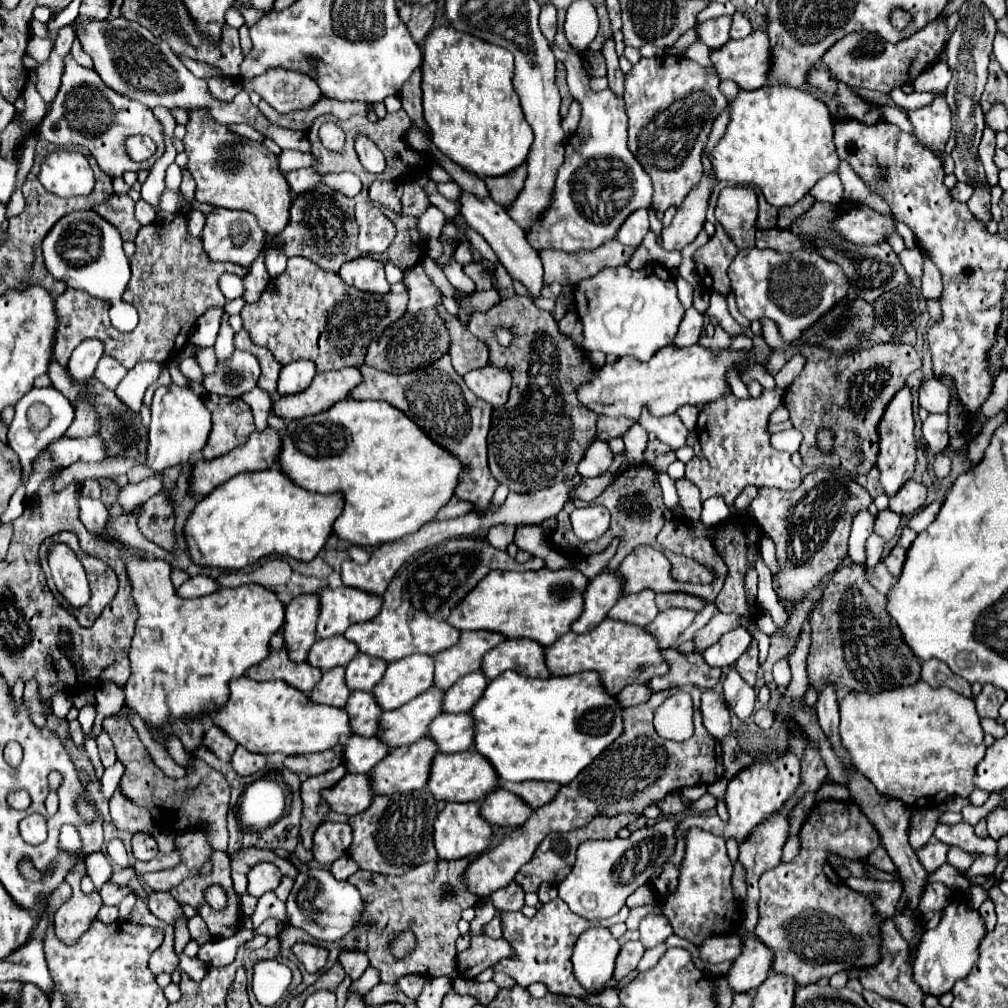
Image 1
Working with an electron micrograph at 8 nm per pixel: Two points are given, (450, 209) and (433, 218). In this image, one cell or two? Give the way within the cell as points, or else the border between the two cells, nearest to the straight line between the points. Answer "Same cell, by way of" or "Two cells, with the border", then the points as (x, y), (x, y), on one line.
Two cells, with the border (431, 205), (435, 205), (435, 207), (438, 207), (441, 211), (443, 211), (443, 213), (447, 217), (447, 220)

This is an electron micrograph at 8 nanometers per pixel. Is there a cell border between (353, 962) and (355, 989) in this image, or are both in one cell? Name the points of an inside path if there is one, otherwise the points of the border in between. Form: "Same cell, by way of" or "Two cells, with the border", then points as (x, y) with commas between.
Two cells, with the border (353, 982), (360, 979), (360, 977), (362, 977), (362, 975), (367, 971), (367, 968), (370, 966)

